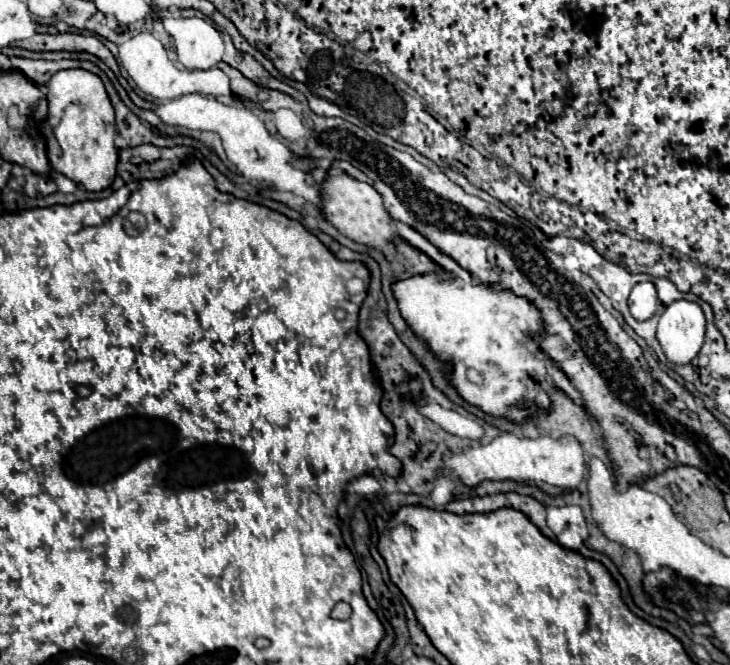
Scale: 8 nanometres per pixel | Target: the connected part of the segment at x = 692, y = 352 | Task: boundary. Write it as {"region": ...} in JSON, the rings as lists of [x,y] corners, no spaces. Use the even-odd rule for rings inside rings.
{"region":[[[690,300],[672,302],[658,324],[658,342],[672,364],[688,364],[702,348],[706,318]]]}

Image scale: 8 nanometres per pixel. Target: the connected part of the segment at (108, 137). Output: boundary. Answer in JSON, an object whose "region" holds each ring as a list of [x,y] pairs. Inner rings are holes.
{"region":[[[60,70],[48,82],[48,124],[44,124],[44,136],[48,140],[48,160],[54,172],[60,172],[74,180],[76,184],[84,186],[88,192],[100,192],[108,188],[116,178],[118,166],[118,148],[114,144],[116,136],[116,122],[114,122],[114,108],[108,100],[102,80],[88,72],[88,70]]]}

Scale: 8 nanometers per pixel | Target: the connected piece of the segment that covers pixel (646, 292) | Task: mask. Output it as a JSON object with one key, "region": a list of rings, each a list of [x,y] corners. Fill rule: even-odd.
{"region":[[[640,282],[632,288],[630,298],[628,298],[630,314],[636,320],[648,320],[654,316],[656,306],[658,306],[658,294],[656,286],[652,282]]]}

